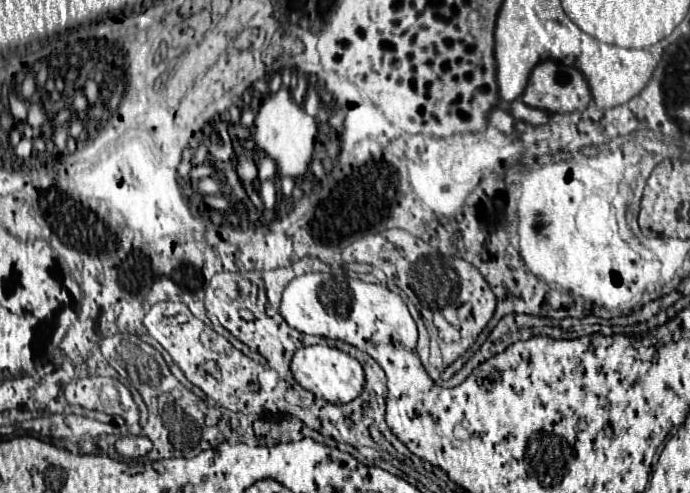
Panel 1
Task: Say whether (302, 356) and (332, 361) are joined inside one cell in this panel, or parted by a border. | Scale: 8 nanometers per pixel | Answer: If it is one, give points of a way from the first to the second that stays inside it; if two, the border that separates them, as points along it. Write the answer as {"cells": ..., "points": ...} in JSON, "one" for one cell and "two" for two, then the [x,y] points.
{"cells":"one","points":[[300,360]]}

